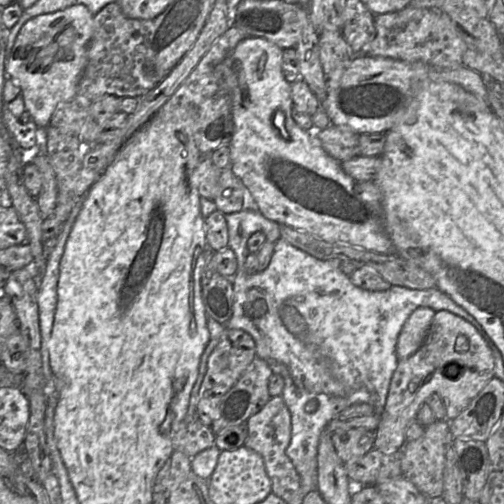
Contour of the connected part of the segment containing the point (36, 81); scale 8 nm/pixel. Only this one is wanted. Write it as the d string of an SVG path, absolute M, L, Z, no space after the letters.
M82 4L34 17L19 31L6 59L6 74L20 87L25 111L40 130L47 129L55 111L77 94L93 34L93 14Z

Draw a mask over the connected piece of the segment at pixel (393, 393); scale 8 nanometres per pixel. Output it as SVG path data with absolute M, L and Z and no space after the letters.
M449 311L436 312L422 346L412 356L398 361L390 381L385 406L380 414L379 425L375 431L373 448L386 455L399 454L406 443L407 426L415 420L419 408L432 394L442 397L446 408L445 420L450 422L455 419L494 377L494 369L492 346L475 326Z

